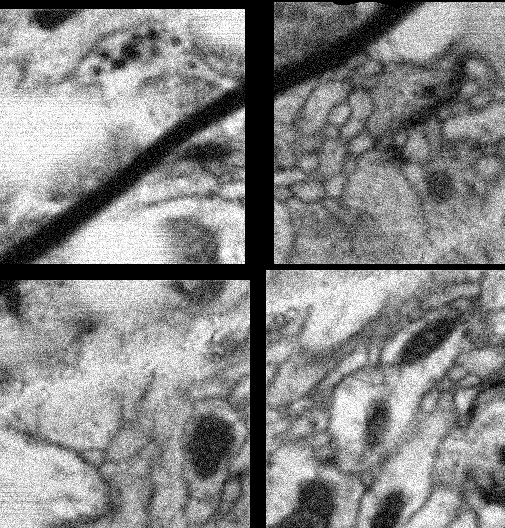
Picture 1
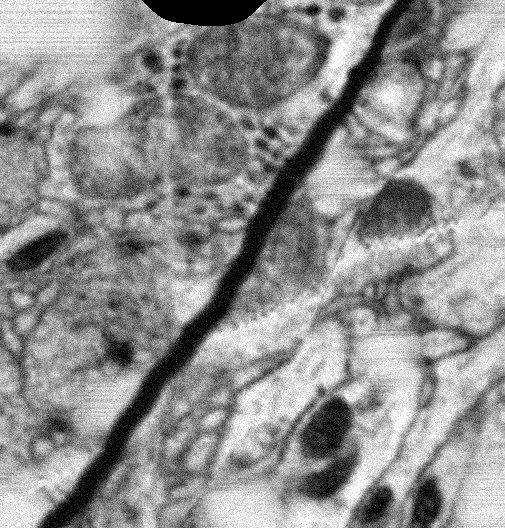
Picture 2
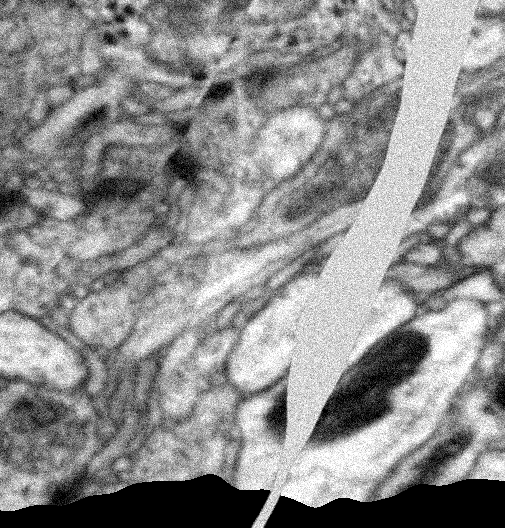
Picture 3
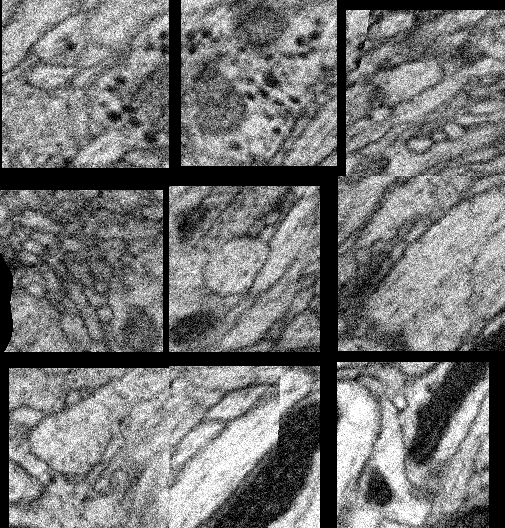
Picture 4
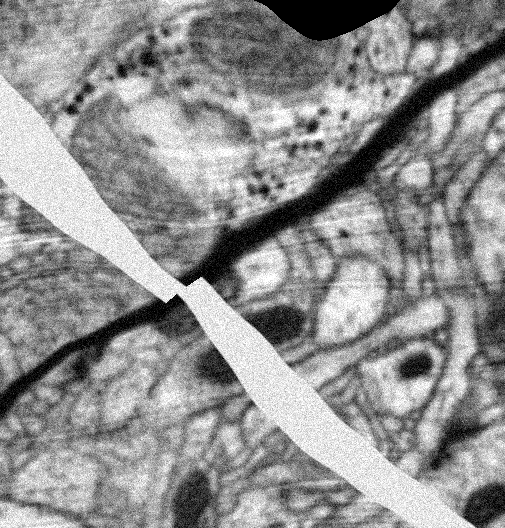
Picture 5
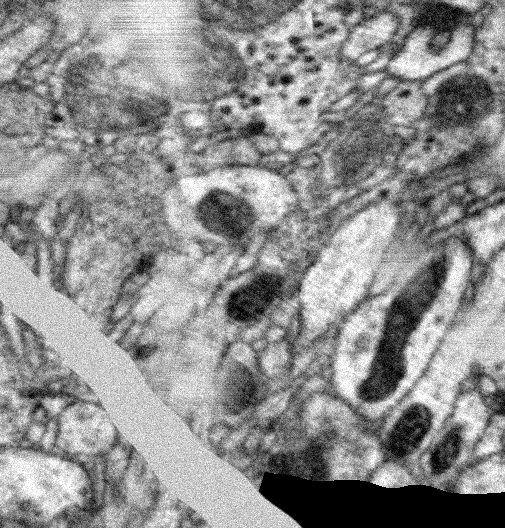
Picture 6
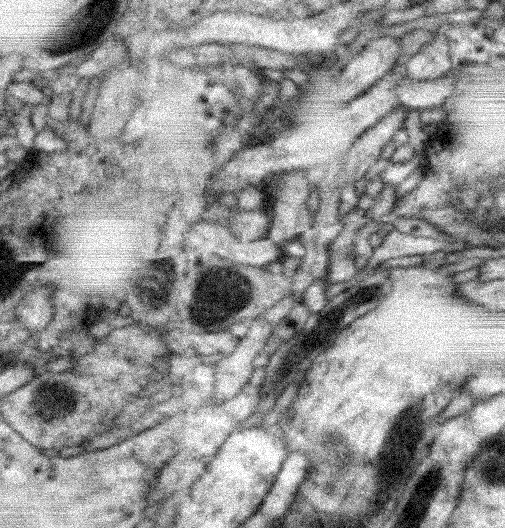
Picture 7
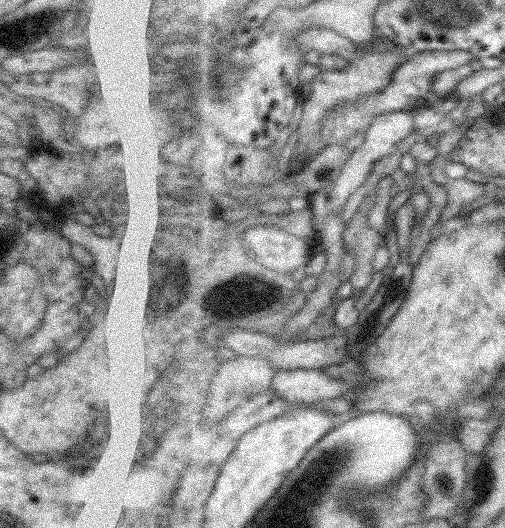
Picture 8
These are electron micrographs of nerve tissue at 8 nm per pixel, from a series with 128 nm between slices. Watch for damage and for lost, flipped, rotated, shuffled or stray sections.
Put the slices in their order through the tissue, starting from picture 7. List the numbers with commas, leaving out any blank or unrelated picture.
7, 8, 4, 3, 2, 6, 1, 5

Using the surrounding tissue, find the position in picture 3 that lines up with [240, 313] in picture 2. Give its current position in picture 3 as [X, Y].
[311, 197]

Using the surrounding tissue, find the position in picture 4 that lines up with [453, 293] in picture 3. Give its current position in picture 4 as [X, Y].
[382, 343]

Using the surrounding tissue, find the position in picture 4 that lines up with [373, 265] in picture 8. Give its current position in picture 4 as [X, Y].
[360, 235]

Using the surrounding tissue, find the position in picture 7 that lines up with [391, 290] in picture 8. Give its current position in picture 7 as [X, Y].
[366, 294]

